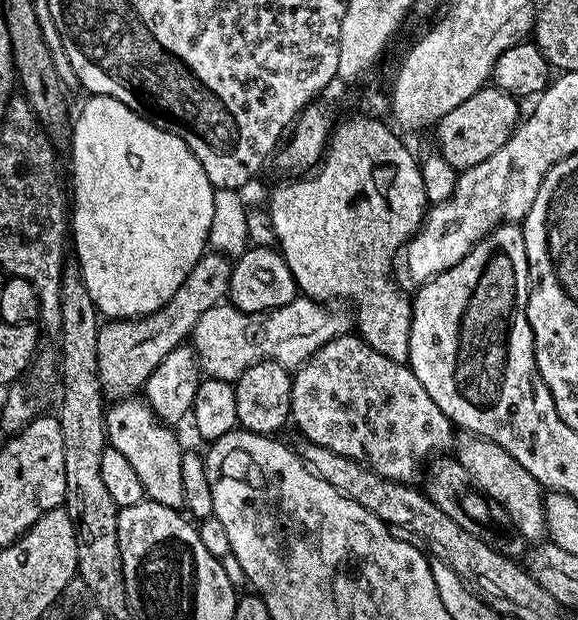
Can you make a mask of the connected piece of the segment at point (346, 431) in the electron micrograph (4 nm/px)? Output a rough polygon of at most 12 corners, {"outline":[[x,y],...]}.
{"outline":[[358,335],[294,369],[311,444],[411,482],[453,448],[410,367]]}

